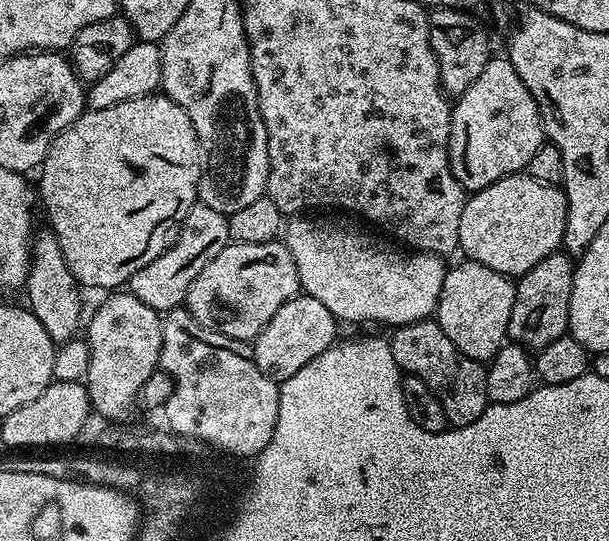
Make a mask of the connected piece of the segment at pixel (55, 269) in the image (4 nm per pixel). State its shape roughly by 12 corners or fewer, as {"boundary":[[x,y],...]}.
{"boundary":[[51,234],[35,241],[27,307],[59,346],[81,331],[80,292]]}

